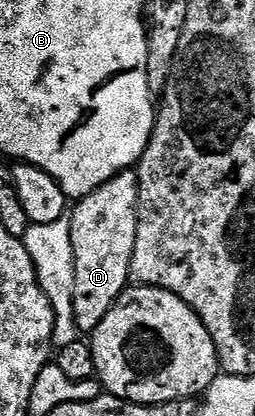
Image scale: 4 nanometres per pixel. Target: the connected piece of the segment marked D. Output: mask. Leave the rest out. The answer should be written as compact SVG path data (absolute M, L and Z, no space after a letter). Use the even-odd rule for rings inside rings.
M136 169L121 170L107 184L80 199L68 215L71 224L71 252L75 260L75 324L82 335L92 335L115 300L130 285L131 256L139 228L137 205L139 184Z

